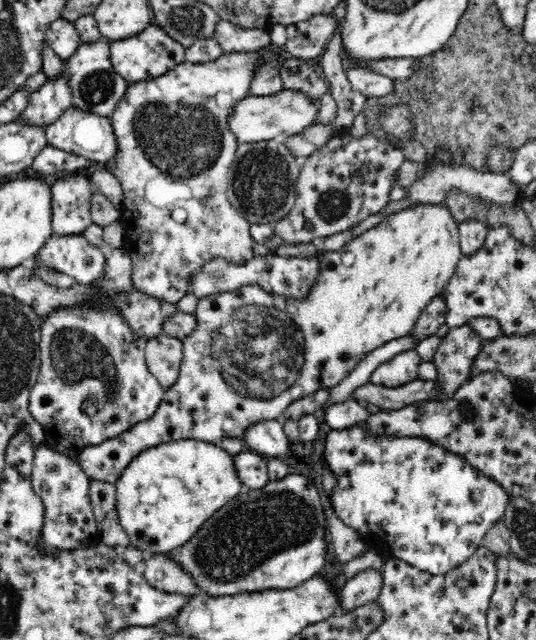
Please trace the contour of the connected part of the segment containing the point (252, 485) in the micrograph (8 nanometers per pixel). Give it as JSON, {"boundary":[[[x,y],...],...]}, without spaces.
{"boundary":[[[246,449],[235,455],[234,460],[245,489],[259,490],[270,481],[267,459],[260,454]]]}

